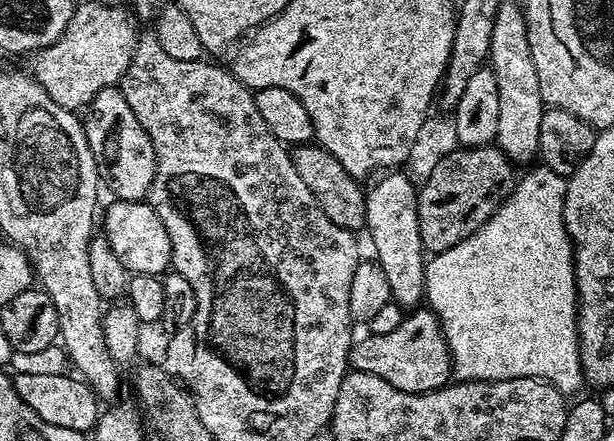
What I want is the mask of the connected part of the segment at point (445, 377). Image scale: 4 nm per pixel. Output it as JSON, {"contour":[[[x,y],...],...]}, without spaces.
{"contour":[[[416,308],[394,328],[394,332],[365,333],[365,338],[353,341],[348,360],[352,370],[370,372],[370,376],[382,376],[386,384],[394,384],[402,392],[425,394],[449,385],[453,377],[452,354],[444,339],[444,333],[436,314],[430,308]]]}

